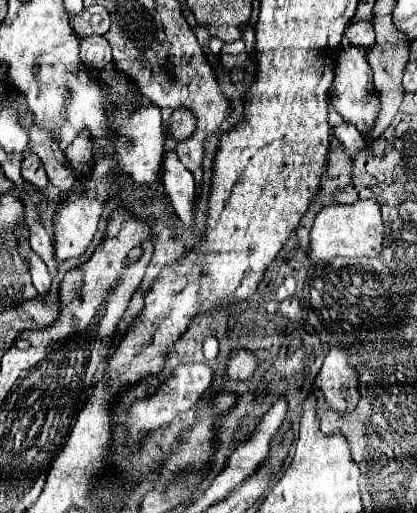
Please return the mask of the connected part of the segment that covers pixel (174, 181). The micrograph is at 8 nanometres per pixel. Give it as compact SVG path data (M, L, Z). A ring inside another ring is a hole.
M168 150L164 164L162 164L162 186L164 194L172 202L174 210L182 218L186 228L192 228L194 222L194 178L190 170L184 168L184 164L178 160L176 150Z

